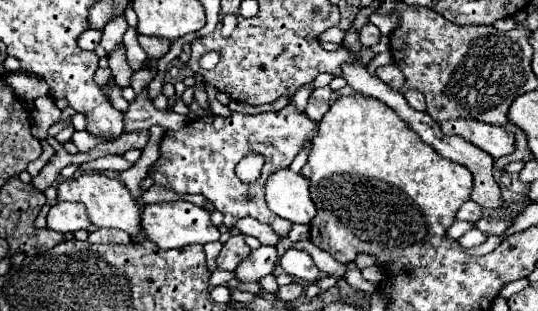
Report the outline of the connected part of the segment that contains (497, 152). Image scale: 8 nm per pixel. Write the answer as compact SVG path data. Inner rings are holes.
M452 118L452 120L444 120L440 124L440 128L448 136L450 134L464 136L472 144L476 144L478 148L488 152L494 160L498 160L500 156L506 156L514 150L514 134L510 134L502 126L486 124L486 122L472 120L472 118Z

